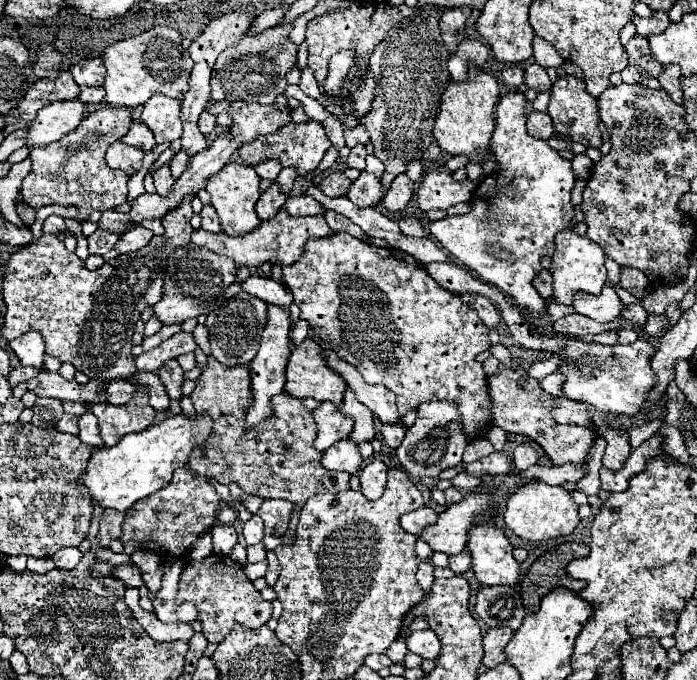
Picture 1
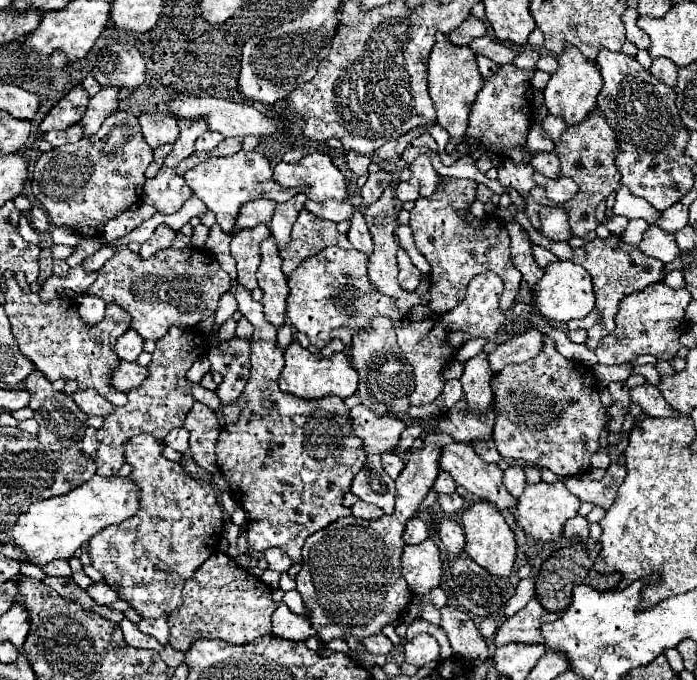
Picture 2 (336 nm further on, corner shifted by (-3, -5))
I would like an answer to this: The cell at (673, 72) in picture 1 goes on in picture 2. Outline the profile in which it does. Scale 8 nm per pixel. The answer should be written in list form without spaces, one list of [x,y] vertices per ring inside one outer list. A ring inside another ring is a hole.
[[[657,58],[657,60],[653,60],[653,66],[649,68],[649,72],[657,80],[661,80],[663,84],[675,88],[675,84],[677,84],[677,66],[669,58]]]

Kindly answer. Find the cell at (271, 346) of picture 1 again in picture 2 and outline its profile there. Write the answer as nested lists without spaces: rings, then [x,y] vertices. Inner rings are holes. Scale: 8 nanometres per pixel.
[[[267,238],[261,242],[261,266],[257,270],[259,288],[263,290],[263,308],[265,320],[271,322],[275,328],[281,328],[285,322],[285,308],[287,308],[287,276],[281,272],[281,258],[277,252],[275,238]]]

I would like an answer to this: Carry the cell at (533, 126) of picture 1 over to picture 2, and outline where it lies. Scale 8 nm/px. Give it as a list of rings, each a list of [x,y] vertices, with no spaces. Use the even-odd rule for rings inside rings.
[[[537,152],[531,158],[531,166],[547,178],[559,178],[559,160],[555,152]]]

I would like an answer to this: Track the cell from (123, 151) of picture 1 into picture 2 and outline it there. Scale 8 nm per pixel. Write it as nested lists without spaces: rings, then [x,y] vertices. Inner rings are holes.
[[[161,168],[157,176],[145,180],[141,200],[155,206],[155,210],[163,214],[173,214],[191,194],[193,192],[185,184],[183,176],[179,176],[173,168]]]

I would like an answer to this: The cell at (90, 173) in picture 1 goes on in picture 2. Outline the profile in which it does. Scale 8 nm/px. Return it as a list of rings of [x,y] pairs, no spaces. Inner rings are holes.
[[[117,110],[97,134],[37,158],[31,178],[33,196],[43,204],[51,224],[67,226],[81,236],[99,236],[109,218],[141,200],[145,170],[151,160],[153,150],[141,136],[137,116]]]

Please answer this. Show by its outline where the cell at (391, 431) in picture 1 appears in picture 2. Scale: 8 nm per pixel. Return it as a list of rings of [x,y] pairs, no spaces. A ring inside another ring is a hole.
[[[395,452],[383,454],[383,468],[385,468],[385,472],[387,472],[393,480],[401,474],[403,466],[405,466],[405,462],[399,458],[399,454],[395,454]]]

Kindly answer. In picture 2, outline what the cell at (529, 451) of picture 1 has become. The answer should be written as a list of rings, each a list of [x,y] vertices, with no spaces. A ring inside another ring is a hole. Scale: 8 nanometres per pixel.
[[[509,466],[505,470],[505,476],[503,476],[503,482],[505,482],[505,488],[509,490],[509,494],[513,498],[519,498],[523,488],[525,488],[525,472],[523,472],[523,466]]]

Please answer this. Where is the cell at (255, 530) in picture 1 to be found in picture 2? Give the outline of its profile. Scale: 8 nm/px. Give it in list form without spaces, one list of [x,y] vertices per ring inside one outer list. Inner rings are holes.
[[[269,548],[263,552],[265,560],[269,562],[269,568],[271,570],[277,570],[277,572],[287,572],[289,566],[291,566],[291,558],[285,556],[285,552],[281,552],[281,548]]]

